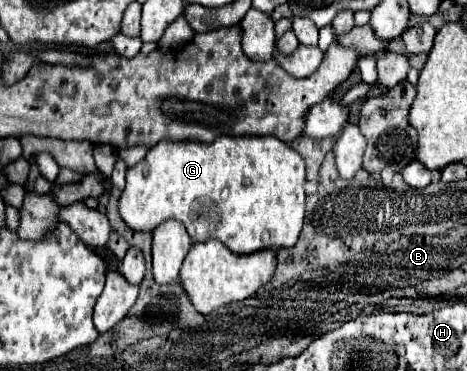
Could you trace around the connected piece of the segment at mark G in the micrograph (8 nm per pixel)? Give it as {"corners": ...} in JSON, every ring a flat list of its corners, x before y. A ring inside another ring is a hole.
{"corners":[[218,136,218,142,212,142,210,146,202,146,202,142,158,142,158,146,150,148,144,160,140,160,136,166,128,168,126,172,126,188,120,196,120,216,126,222,126,226,134,232,152,232,166,220,176,220,184,224,190,238,194,242,206,242,206,240,220,240,230,252,234,254,252,254,266,248,292,248,300,236,302,222,304,222,304,182,306,182,306,164,298,152,294,152,286,142,278,140,275,136]]}

